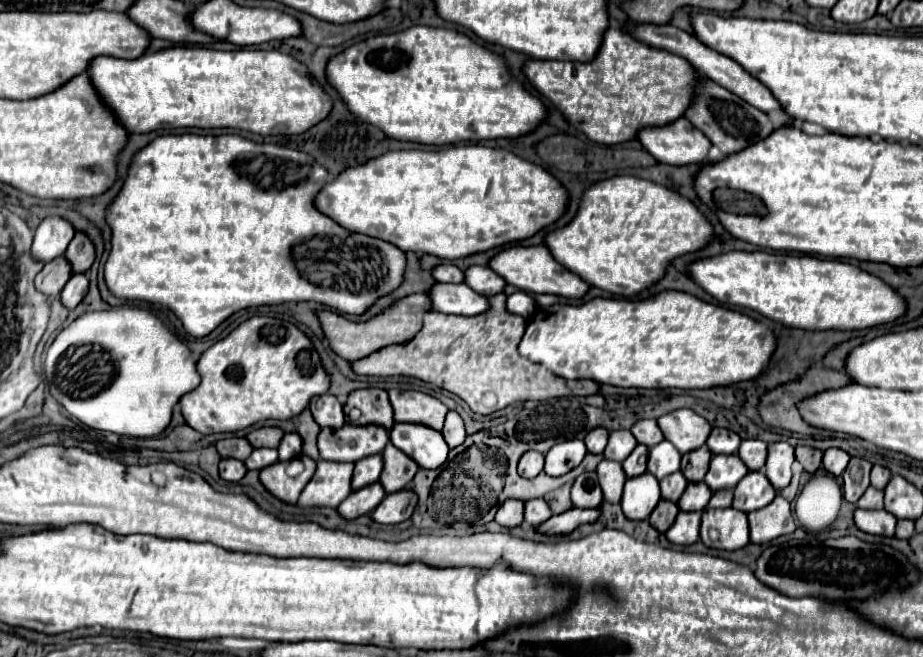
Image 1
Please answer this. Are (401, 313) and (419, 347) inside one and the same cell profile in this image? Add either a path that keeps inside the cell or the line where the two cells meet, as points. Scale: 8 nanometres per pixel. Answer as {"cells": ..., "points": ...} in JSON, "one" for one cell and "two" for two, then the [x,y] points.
{"cells":"two","points":[[351,362],[364,359],[385,347],[405,344],[408,343],[408,340],[413,340],[423,330],[425,313],[434,310]]}

